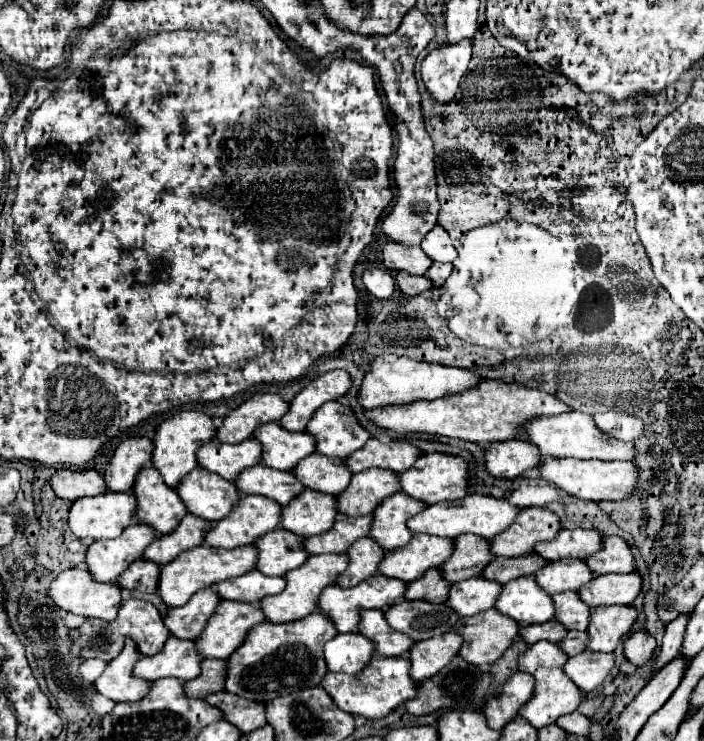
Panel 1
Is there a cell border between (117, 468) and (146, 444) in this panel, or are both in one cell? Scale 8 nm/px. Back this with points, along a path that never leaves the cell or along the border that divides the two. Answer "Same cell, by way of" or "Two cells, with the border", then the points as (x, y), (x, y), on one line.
Same cell, by way of (117, 467), (130, 464), (133, 450)

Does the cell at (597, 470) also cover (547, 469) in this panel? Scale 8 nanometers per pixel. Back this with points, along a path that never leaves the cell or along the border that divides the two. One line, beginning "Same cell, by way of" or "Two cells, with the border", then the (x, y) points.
Same cell, by way of (573, 482)

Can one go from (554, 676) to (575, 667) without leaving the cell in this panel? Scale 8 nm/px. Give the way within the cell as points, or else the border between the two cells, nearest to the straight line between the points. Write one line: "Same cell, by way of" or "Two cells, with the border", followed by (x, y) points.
Two cells, with the border (569, 658), (565, 662), (564, 673), (568, 675), (568, 677), (576, 684), (576, 687), (580, 689), (580, 691), (585, 695)

